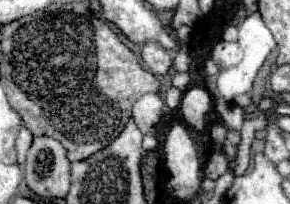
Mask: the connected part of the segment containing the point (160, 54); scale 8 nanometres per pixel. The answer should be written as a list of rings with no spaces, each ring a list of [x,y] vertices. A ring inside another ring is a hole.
[[[155,42],[143,44],[141,58],[143,58],[143,62],[147,64],[147,68],[149,68],[153,74],[159,74],[159,76],[165,76],[165,74],[171,70],[171,66],[173,66],[173,54],[171,54],[167,48],[161,48],[161,46],[155,44]]]

